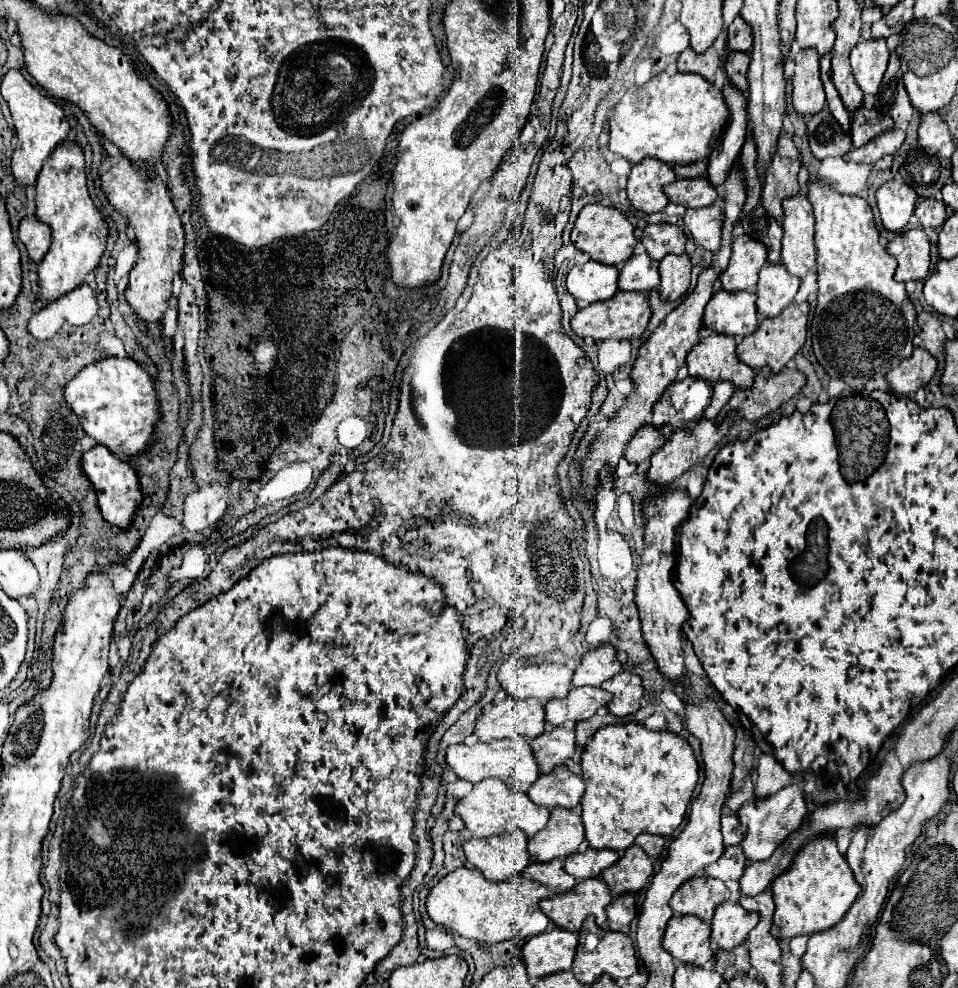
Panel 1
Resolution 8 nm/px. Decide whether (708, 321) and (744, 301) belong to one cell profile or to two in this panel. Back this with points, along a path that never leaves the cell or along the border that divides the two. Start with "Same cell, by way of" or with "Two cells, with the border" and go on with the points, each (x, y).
Same cell, by way of (712, 304)

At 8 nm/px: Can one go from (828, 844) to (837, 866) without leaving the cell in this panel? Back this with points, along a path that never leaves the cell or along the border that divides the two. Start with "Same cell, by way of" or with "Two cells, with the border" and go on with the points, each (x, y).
Same cell, by way of (830, 855)

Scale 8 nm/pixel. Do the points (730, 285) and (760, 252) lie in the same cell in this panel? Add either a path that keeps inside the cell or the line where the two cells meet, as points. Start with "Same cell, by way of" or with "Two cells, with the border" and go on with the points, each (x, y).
Same cell, by way of (759, 257)

